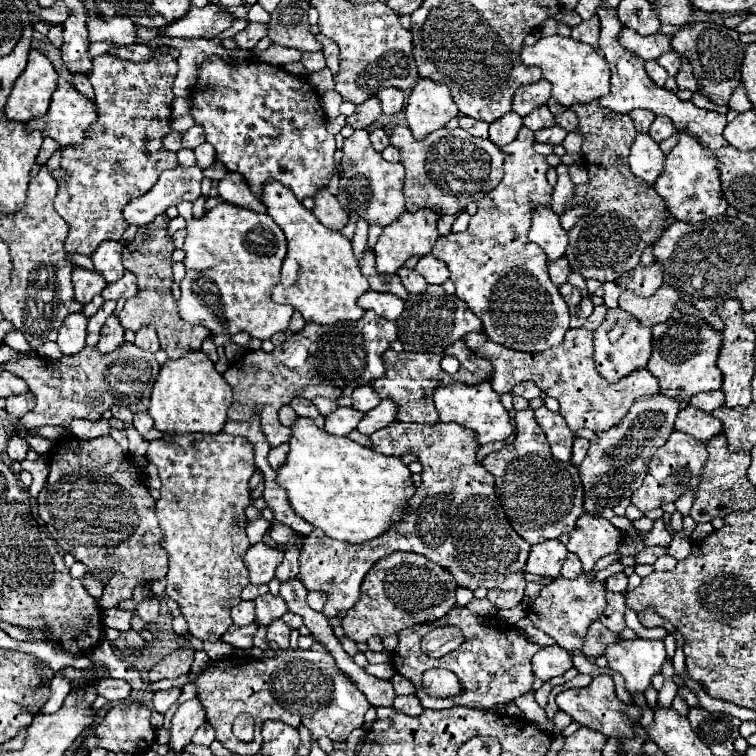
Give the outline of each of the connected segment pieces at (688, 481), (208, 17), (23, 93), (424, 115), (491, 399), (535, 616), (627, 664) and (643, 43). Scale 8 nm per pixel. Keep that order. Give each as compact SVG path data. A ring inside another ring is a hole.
M674 430L666 446L658 448L658 452L652 456L642 486L630 496L632 504L638 506L642 512L648 512L660 508L666 502L674 502L686 490L696 490L704 462L706 462L706 446L702 442L696 442L692 436Z
M208 4L204 8L190 6L188 12L180 20L174 20L172 24L162 26L162 30L158 30L158 32L168 38L210 40L210 38L220 36L224 30L228 30L232 26L232 22L234 22L234 18L220 4Z
M30 50L28 66L18 76L8 96L6 118L28 122L32 118L44 116L48 112L48 104L56 88L56 80L58 80L58 72L50 64L50 60L42 52Z
M422 78L408 96L404 114L414 138L424 140L430 132L446 126L448 120L458 116L458 106L444 84Z
M490 382L478 384L478 388L470 388L466 384L442 386L434 392L434 404L440 414L440 422L456 422L456 424L472 430L476 434L478 444L500 442L500 440L506 440L514 432L512 422L510 422L510 414L502 406L500 394L496 394L492 390Z
M580 574L574 580L568 578L556 578L552 584L544 586L540 596L530 604L528 610L528 618L530 622L546 632L550 638L554 638L554 642L562 648L566 648L568 652L574 648L582 648L582 640L586 634L586 628L598 620L598 616L602 614L602 610L606 608L606 598L604 598L606 590L604 584L600 580L596 580L596 576L590 574Z
M618 640L610 644L604 652L608 658L608 666L622 674L626 680L628 692L644 692L650 686L650 680L656 672L660 672L666 650L662 640Z
M624 28L618 34L618 42L622 48L632 52L634 56L640 56L644 62L648 60L658 60L662 54L670 50L670 38L660 34L660 36L638 36L638 32L630 32L630 28Z

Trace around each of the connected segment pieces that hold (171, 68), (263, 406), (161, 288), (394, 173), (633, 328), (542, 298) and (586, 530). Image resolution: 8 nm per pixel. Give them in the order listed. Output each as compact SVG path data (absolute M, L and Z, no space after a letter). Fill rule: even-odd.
M102 54L96 56L92 64L94 68L88 74L88 80L96 92L98 120L86 132L86 140L82 144L62 150L62 168L68 170L70 176L66 178L66 182L60 182L60 198L56 200L60 216L70 224L66 252L78 252L82 256L90 256L106 238L120 240L120 236L128 228L126 220L122 220L122 208L132 198L146 194L158 182L158 176L164 170L178 166L176 154L168 152L162 146L162 138L170 132L170 112L174 100L172 82L178 72L177 61L170 54L158 54L150 62L130 62Z
M366 312L356 322L340 322L334 326L322 326L306 322L306 326L290 334L284 344L276 346L274 352L266 354L262 350L250 350L240 360L232 362L224 378L234 392L234 400L228 408L228 420L250 420L256 410L260 410L262 430L270 446L280 446L290 440L290 428L278 422L278 410L290 404L294 398L340 398L352 396L358 386L364 386L376 378L384 376L382 354L388 350L390 342L396 340L396 324L392 320L382 320L376 312Z
M166 214L158 216L154 222L140 226L136 232L136 238L124 246L124 268L136 274L138 294L134 298L126 300L118 318L120 318L122 326L126 330L132 330L132 332L142 328L142 322L154 322L162 350L170 356L170 360L178 360L188 352L200 350L202 342L210 336L210 330L201 325L194 326L186 323L178 314L176 302L172 298L172 282L174 282L174 278L172 278L172 252L174 252L174 244L168 236L168 222L170 222L170 218Z
M354 130L350 138L344 140L342 146L342 178L340 178L340 194L336 196L338 202L358 218L364 218L368 224L380 224L388 226L392 220L396 220L402 212L406 212L404 196L404 168L402 164L392 164L378 154L372 144L366 130Z
M616 308L616 310L608 310L608 316L602 324L602 328L598 328L598 332L594 334L594 362L596 362L596 370L598 374L608 382L614 384L626 376L630 376L632 372L646 368L648 360L650 360L650 352L652 352L652 336L650 336L650 328L642 328L636 320L632 320L630 314L626 314L624 310ZM620 326L624 332L616 342L610 342L608 338L608 330Z
M520 128L516 140L502 148L504 178L480 202L466 232L438 238L432 254L450 270L456 296L482 320L484 334L506 348L542 352L558 346L570 328L568 306L558 286L548 278L548 258L528 240L530 216L536 204L550 204L552 186L546 180L546 158L534 152L534 132Z
M582 514L576 522L576 528L570 532L568 552L576 554L582 562L582 568L594 568L594 564L610 554L618 552L624 542L622 530L612 526L604 518L594 518L590 514Z

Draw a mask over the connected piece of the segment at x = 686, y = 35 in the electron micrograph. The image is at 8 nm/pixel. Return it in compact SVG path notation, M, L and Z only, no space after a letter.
M696 22L672 38L672 48L680 56L686 56L690 60L694 68L694 78L698 82L698 92L710 98L714 104L726 106L732 90L740 84L740 66L742 66L744 46L738 40L738 32L732 28L726 28L724 24Z

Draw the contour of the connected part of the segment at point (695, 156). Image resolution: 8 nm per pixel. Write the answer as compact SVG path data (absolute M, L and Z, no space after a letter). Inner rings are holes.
M684 132L676 134L676 138L678 144L666 156L666 168L658 178L658 184L654 184L654 190L658 192L658 196L662 196L674 220L698 224L712 216L722 216L728 208L728 202L722 196L722 186L718 178L718 160L714 160L714 156L706 152L706 148L702 148L694 138L686 136Z

